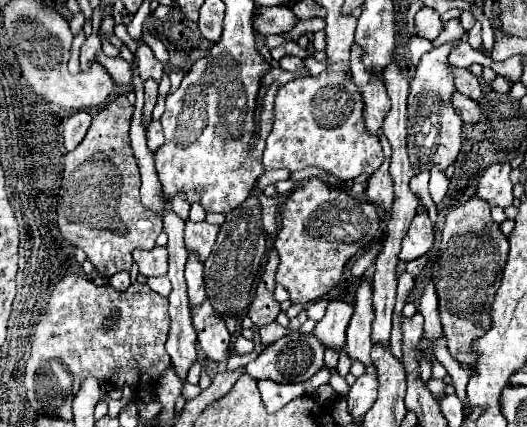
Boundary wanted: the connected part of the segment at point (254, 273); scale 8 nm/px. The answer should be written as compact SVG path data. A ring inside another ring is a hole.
M254 187L252 195L240 207L236 207L236 211L226 213L226 221L220 227L212 253L204 261L206 293L214 311L220 317L248 313L248 307L254 299L254 283L260 275L264 255L266 255L266 233L262 227L262 205L258 199L258 187Z

